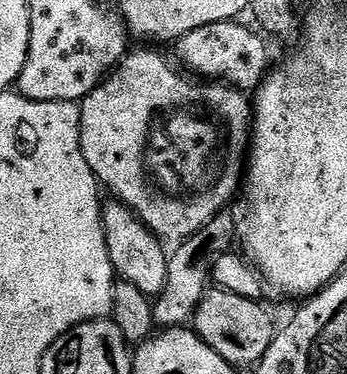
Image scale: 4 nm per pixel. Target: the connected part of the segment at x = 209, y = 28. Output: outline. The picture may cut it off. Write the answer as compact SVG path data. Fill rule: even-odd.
M238 19L204 23L204 27L196 27L196 31L188 31L176 42L179 57L177 60L191 74L199 78L213 79L243 91L257 90L266 79L272 65L270 53L266 50L267 38L261 32L253 33L248 26L241 25L242 23Z

